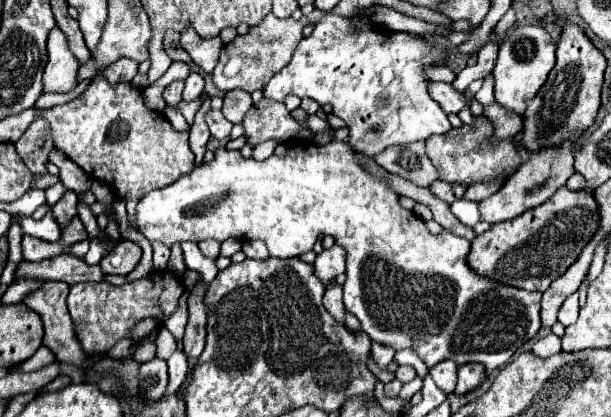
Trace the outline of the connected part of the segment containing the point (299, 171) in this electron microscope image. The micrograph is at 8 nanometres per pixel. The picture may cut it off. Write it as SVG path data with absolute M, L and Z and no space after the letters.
M289 140L289 142L281 142L277 148L275 148L275 154L269 156L267 160L253 160L253 158L245 158L239 150L227 150L225 146L217 148L215 150L215 158L211 162L203 162L201 166L197 166L191 174L185 174L181 176L179 180L175 180L173 184L161 188L161 190L153 190L149 192L145 198L139 200L137 204L137 224L139 224L139 232L153 244L153 242L161 242L165 244L167 248L171 248L173 244L181 244L185 240L191 240L191 242L201 242L201 240L207 240L207 238L215 238L219 242L227 240L227 238L237 238L237 240L263 240L267 244L267 250L269 250L269 256L275 256L275 258L293 258L293 256L299 256L299 254L305 254L309 250L313 250L313 244L317 242L317 238L323 234L331 234L335 238L337 244L341 244L345 250L347 250L347 280L343 284L343 304L349 312L353 312L357 316L357 320L361 322L361 330L377 344L383 344L383 346L391 346L395 348L397 352L399 350L405 350L405 348L411 348L419 354L419 358L429 366L433 368L435 364L443 362L443 360L453 360L455 364L467 364L467 362L479 362L479 364L485 364L487 370L495 370L495 368L501 368L505 366L511 356L517 352L517 348L521 348L527 340L531 340L537 330L541 328L540 319L540 303L542 299L541 292L527 292L527 290L519 290L515 286L505 286L501 282L493 282L491 278L487 276L481 276L477 274L467 262L467 254L471 250L471 242L467 242L465 238L461 236L455 236L453 232L449 230L443 230L441 234L431 234L425 224L421 222L419 216L415 216L413 210L405 210L399 202L397 202L397 194L387 186L387 182L381 182L373 176L369 176L361 164L357 162L357 158L353 156L351 152L351 146L347 142L329 142L325 146L315 146L315 144L307 144L307 142L301 142L301 140Z

